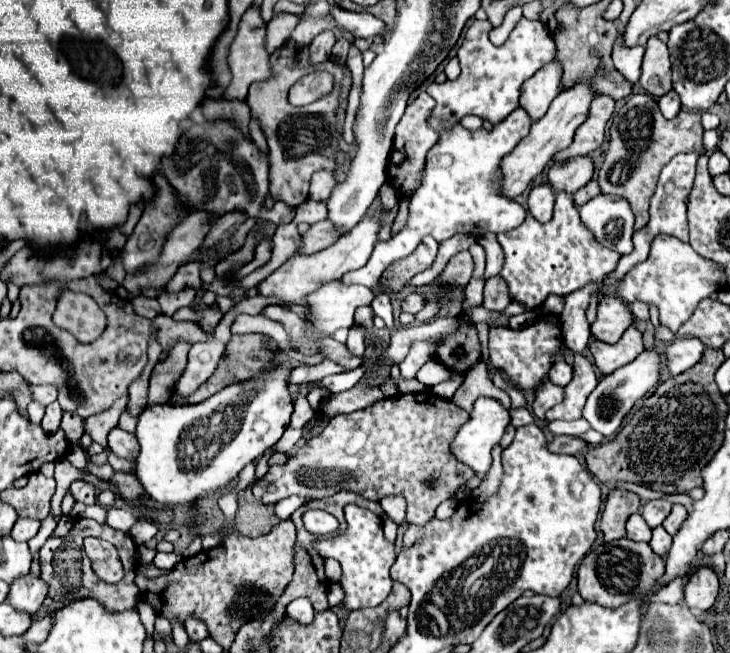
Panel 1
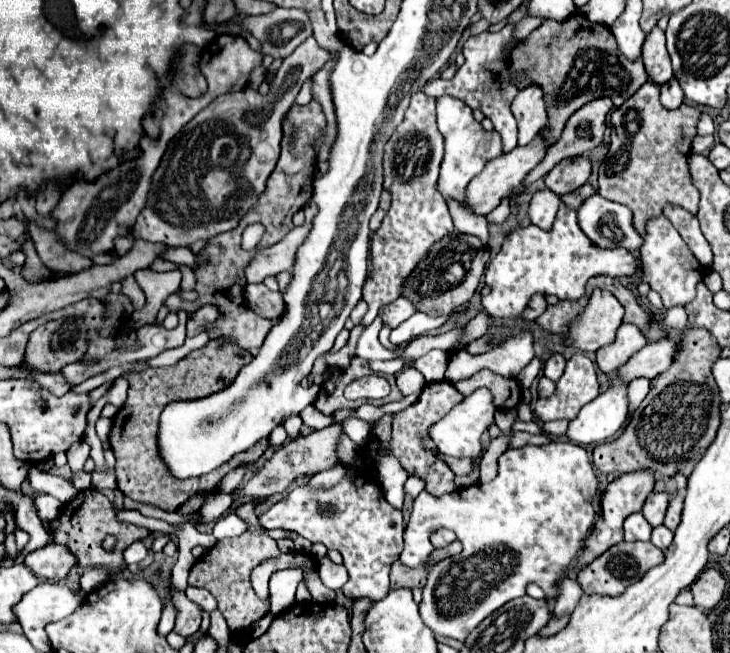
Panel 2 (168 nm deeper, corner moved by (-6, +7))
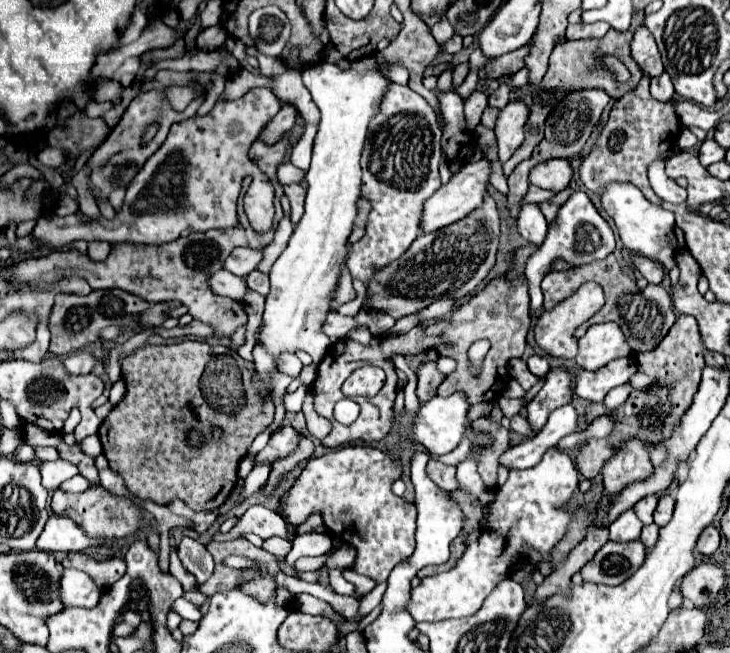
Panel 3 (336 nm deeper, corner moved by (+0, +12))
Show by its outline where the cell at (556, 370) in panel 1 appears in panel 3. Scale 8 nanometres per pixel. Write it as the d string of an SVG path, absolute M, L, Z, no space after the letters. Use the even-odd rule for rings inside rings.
M534 354L534 356L530 356L528 358L528 368L530 368L530 372L532 374L536 374L536 376L546 376L548 374L548 370L550 370L550 364L548 364L548 360L544 358L544 356L538 356L538 354Z

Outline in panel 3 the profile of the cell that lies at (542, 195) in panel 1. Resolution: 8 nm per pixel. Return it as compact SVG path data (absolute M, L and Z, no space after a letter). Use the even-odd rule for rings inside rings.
M524 204L518 214L518 230L520 234L534 244L542 244L548 232L548 222L542 216L542 210L538 204Z

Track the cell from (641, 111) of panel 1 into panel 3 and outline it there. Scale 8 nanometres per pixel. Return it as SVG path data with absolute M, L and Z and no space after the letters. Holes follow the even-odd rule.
M644 76L632 92L614 102L606 126L602 128L592 152L580 166L582 184L598 196L610 182L630 182L638 186L652 204L662 204L648 182L648 166L676 146L676 140L680 136L680 118L674 110L674 100L658 102L650 96L648 88L650 78Z

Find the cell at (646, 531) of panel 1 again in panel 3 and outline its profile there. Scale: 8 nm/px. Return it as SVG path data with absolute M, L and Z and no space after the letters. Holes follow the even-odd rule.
M626 510L610 524L608 530L610 530L610 540L630 542L630 540L638 540L640 530L642 530L642 522L638 520L634 510Z

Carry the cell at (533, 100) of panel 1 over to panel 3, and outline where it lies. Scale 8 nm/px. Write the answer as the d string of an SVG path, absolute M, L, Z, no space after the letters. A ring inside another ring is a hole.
M522 100L516 102L508 102L496 120L496 138L498 138L498 158L502 162L506 162L514 150L522 144L524 140L524 124L526 124L526 116L530 114L530 110L526 108L526 104L522 104Z

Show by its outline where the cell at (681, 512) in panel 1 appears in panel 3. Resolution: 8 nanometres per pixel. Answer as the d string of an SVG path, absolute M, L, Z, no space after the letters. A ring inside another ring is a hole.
M664 494L660 496L660 502L658 502L658 508L654 512L654 522L658 526L666 526L672 518L672 510L674 510L674 498L670 494Z

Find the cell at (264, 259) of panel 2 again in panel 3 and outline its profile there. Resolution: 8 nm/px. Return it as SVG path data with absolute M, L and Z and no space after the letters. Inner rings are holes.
M234 248L234 252L224 262L224 268L230 270L234 276L244 278L252 270L258 268L262 256L264 256L262 250L254 250L254 248Z

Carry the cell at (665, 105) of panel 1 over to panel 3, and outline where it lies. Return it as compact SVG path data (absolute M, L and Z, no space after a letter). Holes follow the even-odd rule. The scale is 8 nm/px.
M662 72L662 76L658 78L652 78L652 84L650 84L650 94L660 100L660 102L668 102L674 98L674 88L672 88L672 80L666 72Z

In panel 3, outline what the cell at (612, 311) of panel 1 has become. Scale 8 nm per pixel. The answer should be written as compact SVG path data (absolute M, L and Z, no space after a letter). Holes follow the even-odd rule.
M594 282L582 284L570 298L562 300L552 310L544 310L544 314L538 318L538 324L536 324L536 332L534 332L536 342L550 356L574 358L578 354L578 338L574 336L576 328L582 326L584 322L588 322L596 312L600 312L600 308L604 304L606 304L606 296L598 284L594 284Z

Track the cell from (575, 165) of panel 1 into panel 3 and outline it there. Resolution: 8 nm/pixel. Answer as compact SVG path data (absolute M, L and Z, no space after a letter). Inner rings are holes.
M554 158L542 162L530 172L530 184L552 192L564 190L570 184L570 180L572 180L572 166L570 160L566 158Z

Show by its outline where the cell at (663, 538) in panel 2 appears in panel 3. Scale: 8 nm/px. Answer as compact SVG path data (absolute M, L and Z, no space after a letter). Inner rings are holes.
M650 524L650 526L644 526L642 528L642 536L640 536L640 540L644 542L644 546L648 548L648 550L652 550L654 548L654 544L656 544L656 540L658 540L658 526L656 524Z

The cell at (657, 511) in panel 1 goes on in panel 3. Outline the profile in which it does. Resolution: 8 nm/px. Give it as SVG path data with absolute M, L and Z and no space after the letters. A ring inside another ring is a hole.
M646 496L638 500L638 504L634 504L634 512L644 524L652 524L652 514L656 510L656 504L658 504L658 496Z

